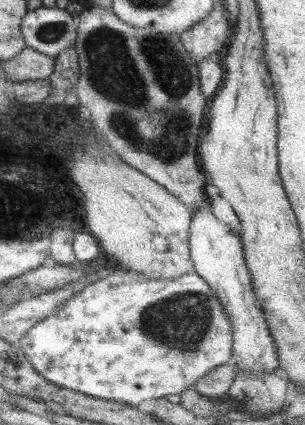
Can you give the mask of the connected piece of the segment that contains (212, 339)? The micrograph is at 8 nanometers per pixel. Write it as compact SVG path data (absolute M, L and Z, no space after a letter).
M117 267L109 276L89 283L82 291L68 298L62 305L63 308L58 308L53 316L33 325L25 333L25 336L20 338L19 344L23 354L29 359L32 369L59 388L69 389L101 400L125 402L135 406L143 400L160 399L168 394L181 394L183 389L193 387L194 382L201 375L209 372L209 369L213 370L217 366L229 363L233 358L232 322L223 310L223 306L219 304L219 298L215 296L211 285L195 272L184 274L179 278L155 280L137 272L129 272Z

